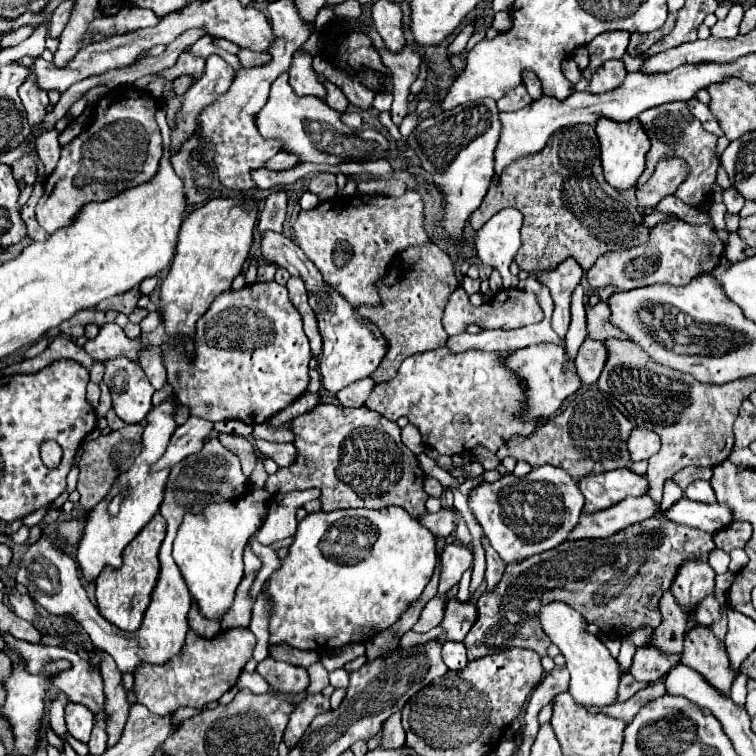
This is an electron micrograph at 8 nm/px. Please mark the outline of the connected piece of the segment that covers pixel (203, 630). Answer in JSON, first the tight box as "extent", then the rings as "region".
{"extent":[188,605,220,639],"region":[[[194,605],[188,613],[188,625],[194,633],[202,635],[204,639],[212,639],[214,635],[220,633],[220,621],[210,621],[210,619],[204,619],[200,613],[198,613],[198,607]]]}

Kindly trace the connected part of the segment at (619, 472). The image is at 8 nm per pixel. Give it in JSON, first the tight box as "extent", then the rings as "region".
{"extent":[578,469,648,513],"region":[[[614,469],[606,473],[590,473],[578,479],[586,503],[582,513],[604,511],[626,497],[638,497],[648,491],[648,481],[628,469]]]}

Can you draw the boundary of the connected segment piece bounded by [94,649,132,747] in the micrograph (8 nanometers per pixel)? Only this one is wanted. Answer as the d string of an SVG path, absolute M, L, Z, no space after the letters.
M94 649L94 653L100 657L100 671L102 671L102 679L104 679L104 691L106 691L106 733L108 733L108 747L114 747L120 737L122 737L122 727L126 725L128 719L128 711L130 711L130 703L126 697L126 689L122 683L122 673L118 671L114 659L100 651Z

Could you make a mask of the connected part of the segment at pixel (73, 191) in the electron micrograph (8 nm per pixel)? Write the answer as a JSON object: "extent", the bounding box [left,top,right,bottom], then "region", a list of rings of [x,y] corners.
{"extent":[36,87,162,233],"region":[[[118,87],[108,93],[88,131],[62,147],[60,161],[44,183],[44,195],[36,205],[36,221],[46,233],[70,225],[84,203],[110,199],[118,191],[154,177],[162,157],[162,137],[154,119],[154,107],[154,97],[134,87]]]}

